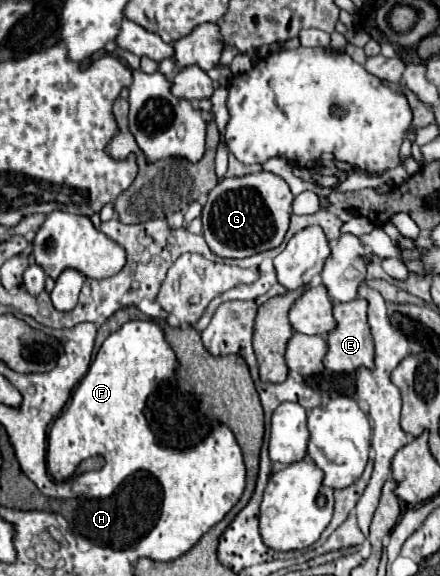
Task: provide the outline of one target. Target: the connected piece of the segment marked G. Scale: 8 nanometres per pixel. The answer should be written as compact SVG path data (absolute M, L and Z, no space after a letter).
M260 171L244 177L220 179L202 207L202 233L218 257L250 257L278 247L288 231L292 191L274 173Z

